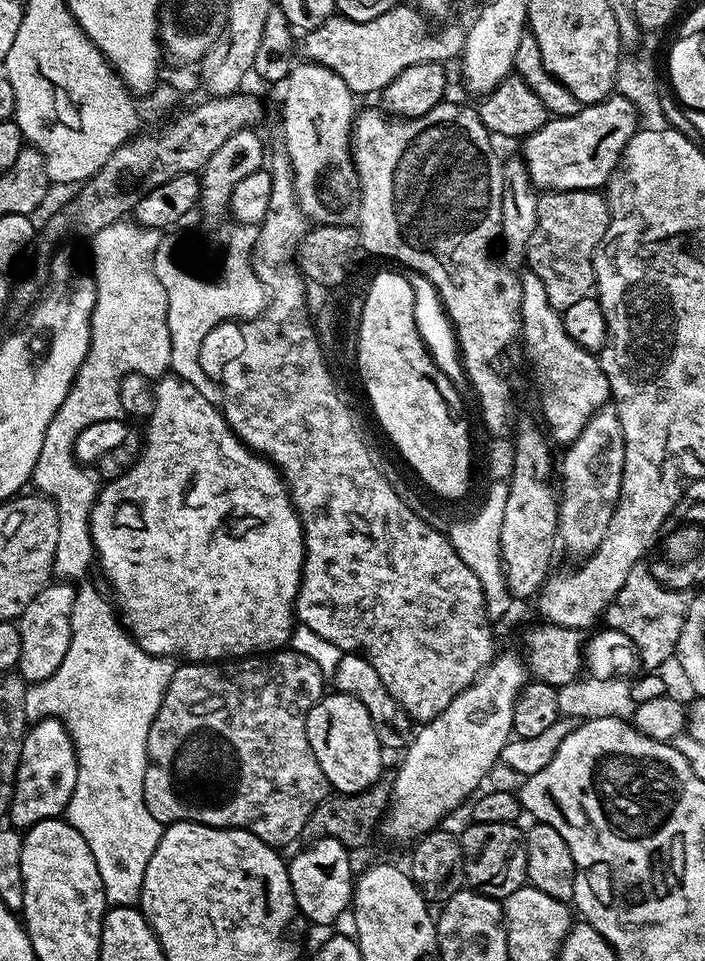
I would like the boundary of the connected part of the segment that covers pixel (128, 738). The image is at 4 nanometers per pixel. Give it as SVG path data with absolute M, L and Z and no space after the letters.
M92 584L75 585L76 597L72 611L70 650L62 658L62 666L54 670L49 680L35 685L24 693L24 719L60 720L64 731L72 737L76 748L78 778L74 782L74 794L68 803L66 819L86 838L94 862L98 862L98 874L102 874L102 886L113 908L131 908L139 905L142 894L142 878L165 825L150 814L144 797L144 779L148 765L148 735L150 726L162 706L162 698L170 686L170 678L177 665L167 656L152 656L136 645L136 639L124 627L113 601L103 596Z

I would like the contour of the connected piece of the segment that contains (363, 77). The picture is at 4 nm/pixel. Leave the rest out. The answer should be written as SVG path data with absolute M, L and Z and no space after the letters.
M407 3L394 10L386 10L386 14L378 14L378 18L370 18L370 22L354 22L339 14L333 14L322 26L303 33L304 52L308 55L305 57L311 63L321 64L334 70L334 74L338 74L338 78L342 78L342 82L346 82L346 86L357 97L363 98L371 92L380 94L386 86L390 86L390 82L394 82L394 78L398 78L398 74L402 74L402 70L406 70L406 66L414 66L427 60L449 62L448 60L454 59L455 61L464 51L463 27L448 24L437 32L431 32L427 22L429 23L425 13L421 12L419 7L411 8Z

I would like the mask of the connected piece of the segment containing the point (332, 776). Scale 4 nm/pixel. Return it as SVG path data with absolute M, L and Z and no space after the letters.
M329 691L309 710L304 721L310 750L314 750L314 758L318 758L322 774L326 774L329 785L337 793L361 792L381 779L386 752L378 742L374 722L370 722L370 714L366 714L366 706L362 706L358 698L345 692Z

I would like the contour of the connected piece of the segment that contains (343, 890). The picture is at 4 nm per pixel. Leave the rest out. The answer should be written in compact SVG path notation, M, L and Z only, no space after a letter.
M322 838L311 841L293 860L287 861L288 873L290 874L290 886L294 890L296 905L300 908L300 915L306 921L313 920L316 924L332 924L340 915L349 911L352 903L352 890L354 887L354 871L352 872L352 860L350 849L338 838Z

